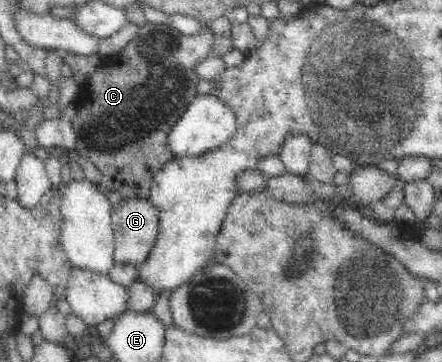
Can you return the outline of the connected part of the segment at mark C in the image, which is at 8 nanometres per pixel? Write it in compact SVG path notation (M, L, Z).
M147 23L135 36L135 40L132 39L128 45L119 53L111 55L105 58L105 67L101 71L97 71L97 75L91 79L91 85L89 85L89 95L81 95L78 93L77 100L79 104L78 116L72 120L73 130L75 130L75 135L77 135L77 150L82 154L87 156L87 159L97 167L99 173L101 174L101 179L99 182L101 187L105 190L115 190L117 193L124 198L143 198L148 199L148 195L151 189L151 182L153 181L154 175L167 163L175 160L176 157L173 155L173 150L170 149L169 144L167 144L167 139L169 133L175 123L181 119L181 114L185 111L186 107L189 106L196 99L198 95L198 87L200 82L199 75L197 74L197 65L205 58L214 55L213 47L215 45L215 33L211 31L208 27L203 29L201 33L195 33L195 35L183 35L176 28L173 28L168 23L161 24L149 24Z

